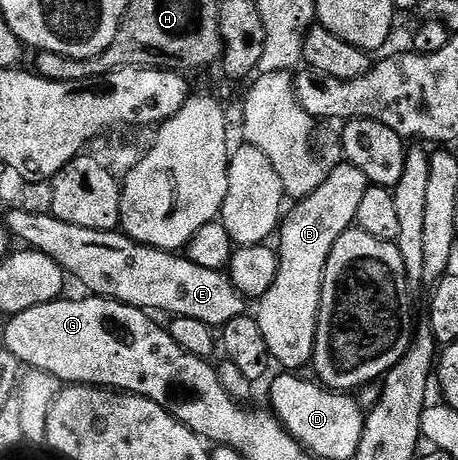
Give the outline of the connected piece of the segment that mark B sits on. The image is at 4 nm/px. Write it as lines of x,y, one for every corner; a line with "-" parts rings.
338,163
338,167
330,166
327,181
315,193
296,200
293,208
288,208
279,228
281,247
276,248
279,269
271,289
256,304
255,318
267,340
269,358
289,373
300,372
300,367
308,368
312,364
327,257
331,257
335,241
356,224
363,193
371,186
355,165

